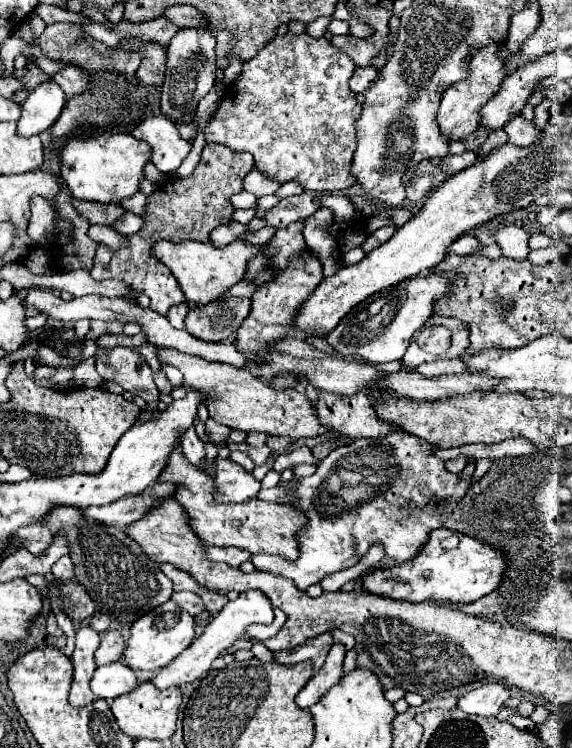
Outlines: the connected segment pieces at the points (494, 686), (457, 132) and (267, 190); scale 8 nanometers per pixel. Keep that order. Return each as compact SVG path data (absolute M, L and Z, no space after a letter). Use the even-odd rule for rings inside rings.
M485 683L459 699L459 705L465 713L475 715L497 715L499 707L509 699L509 687L505 683Z
M487 45L479 51L475 51L469 59L469 79L453 83L445 93L441 95L441 105L437 111L437 123L441 127L441 135L451 141L463 141L467 139L477 127L479 127L479 109L495 95L499 89L505 69L503 69L503 59L499 57L499 47L501 45Z
M253 169L245 179L243 179L243 189L253 193L257 199L259 197L265 197L265 195L271 195L279 189L279 183L277 181L269 181L265 179L263 173L259 173L257 169Z

